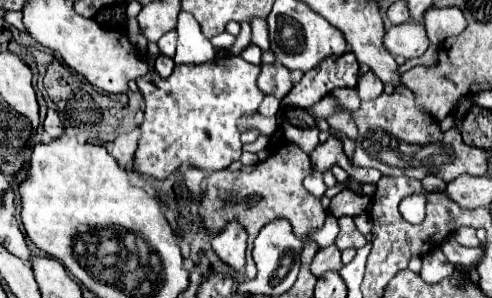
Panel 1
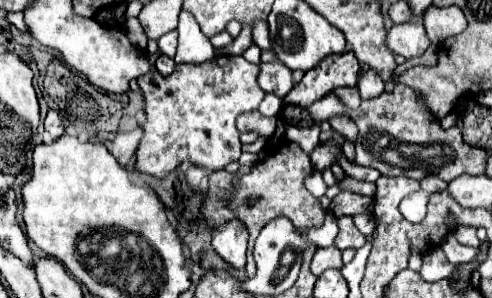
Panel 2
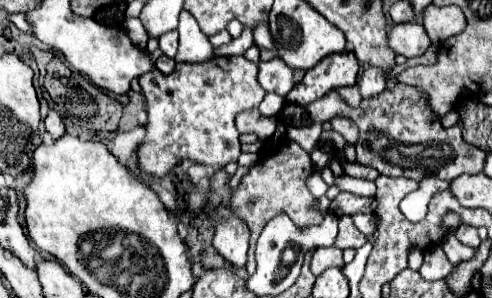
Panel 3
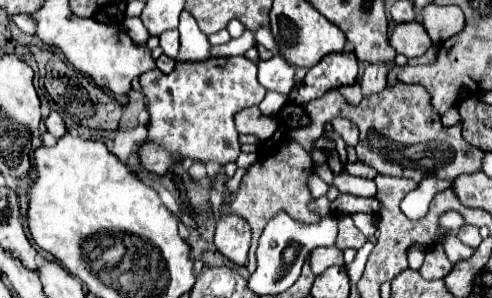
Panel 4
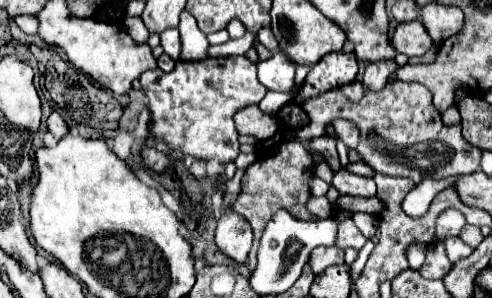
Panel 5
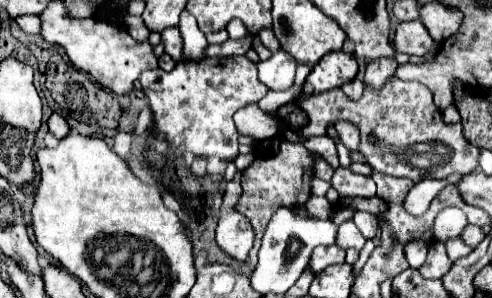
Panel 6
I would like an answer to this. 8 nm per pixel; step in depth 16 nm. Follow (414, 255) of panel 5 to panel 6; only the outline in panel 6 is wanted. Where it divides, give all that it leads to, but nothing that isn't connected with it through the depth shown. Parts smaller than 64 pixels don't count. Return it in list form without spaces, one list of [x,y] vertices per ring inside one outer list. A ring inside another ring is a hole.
[[[412,240],[404,246],[404,256],[408,260],[408,264],[412,268],[420,268],[426,260],[426,254],[428,254],[428,242],[422,242],[422,240]]]

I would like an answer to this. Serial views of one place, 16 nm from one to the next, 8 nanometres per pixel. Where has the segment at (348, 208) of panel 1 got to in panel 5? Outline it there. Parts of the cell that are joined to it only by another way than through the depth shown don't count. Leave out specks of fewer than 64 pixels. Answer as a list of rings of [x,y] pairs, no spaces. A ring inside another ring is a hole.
[[[340,196],[332,204],[332,208],[340,210],[340,206],[350,208],[352,212],[372,212],[372,214],[378,214],[380,208],[384,208],[384,204],[380,204],[380,200],[376,198],[356,198],[356,196]]]

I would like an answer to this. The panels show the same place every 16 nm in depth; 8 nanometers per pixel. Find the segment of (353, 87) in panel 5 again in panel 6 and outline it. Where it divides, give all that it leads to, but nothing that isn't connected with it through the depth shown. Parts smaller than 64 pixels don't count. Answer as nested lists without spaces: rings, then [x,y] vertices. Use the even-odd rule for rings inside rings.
[[[354,78],[354,80],[346,82],[346,84],[342,86],[342,90],[344,90],[344,94],[346,94],[348,98],[352,98],[352,100],[358,100],[358,98],[362,96],[364,82],[362,82],[362,80],[358,80],[358,78]]]

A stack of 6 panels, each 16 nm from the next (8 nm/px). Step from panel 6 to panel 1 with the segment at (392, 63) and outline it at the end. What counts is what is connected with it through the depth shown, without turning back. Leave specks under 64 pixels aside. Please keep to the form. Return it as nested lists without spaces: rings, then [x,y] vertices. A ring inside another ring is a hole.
[[[368,70],[364,76],[360,76],[356,88],[358,88],[360,100],[374,100],[376,96],[382,94],[382,90],[384,90],[384,82],[382,82],[372,70]]]

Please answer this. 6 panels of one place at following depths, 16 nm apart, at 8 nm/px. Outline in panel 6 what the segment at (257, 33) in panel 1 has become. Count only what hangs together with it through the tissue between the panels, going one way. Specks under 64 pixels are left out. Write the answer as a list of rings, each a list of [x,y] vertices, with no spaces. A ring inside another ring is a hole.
[[[260,30],[258,32],[258,36],[260,36],[260,40],[262,40],[262,44],[270,50],[270,52],[276,52],[276,50],[280,50],[280,42],[276,40],[276,36],[274,36],[274,32],[272,30]]]

